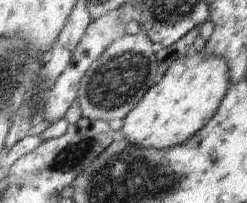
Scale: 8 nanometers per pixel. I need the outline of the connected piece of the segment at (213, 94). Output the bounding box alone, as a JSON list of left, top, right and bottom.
[121,51,230,150]

